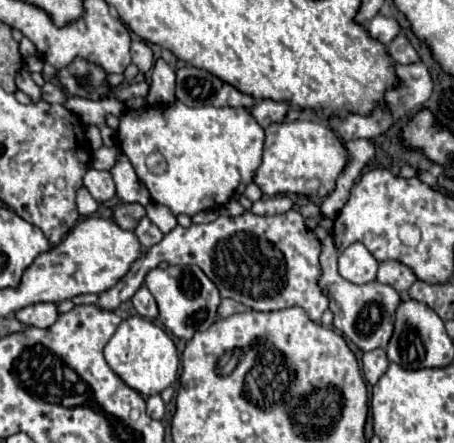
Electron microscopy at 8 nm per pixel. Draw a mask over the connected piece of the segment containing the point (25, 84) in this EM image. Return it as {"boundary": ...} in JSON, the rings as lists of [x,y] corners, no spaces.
{"boundary":[[[22,67],[18,73],[16,73],[16,87],[20,91],[24,91],[32,101],[38,101],[40,99],[40,87],[30,79],[30,73],[26,71],[26,67]]]}

